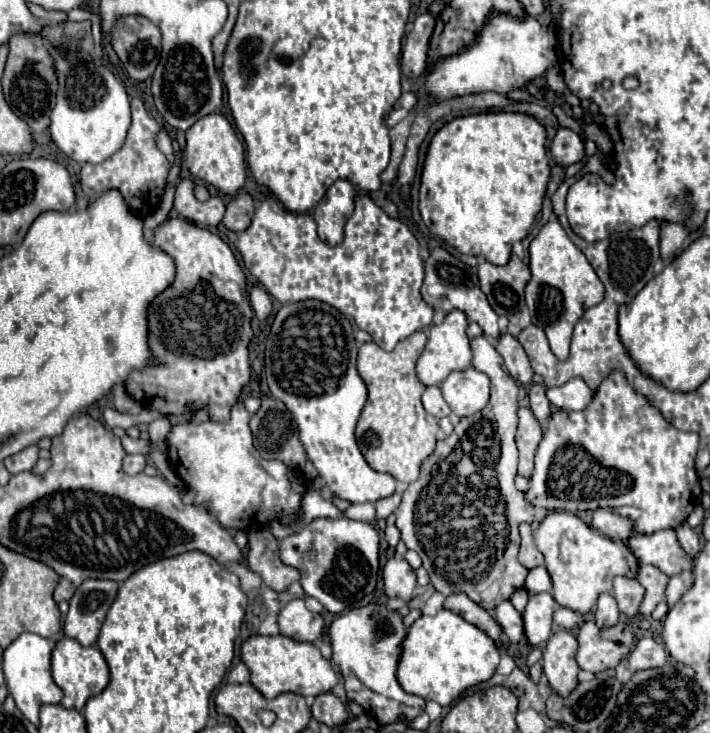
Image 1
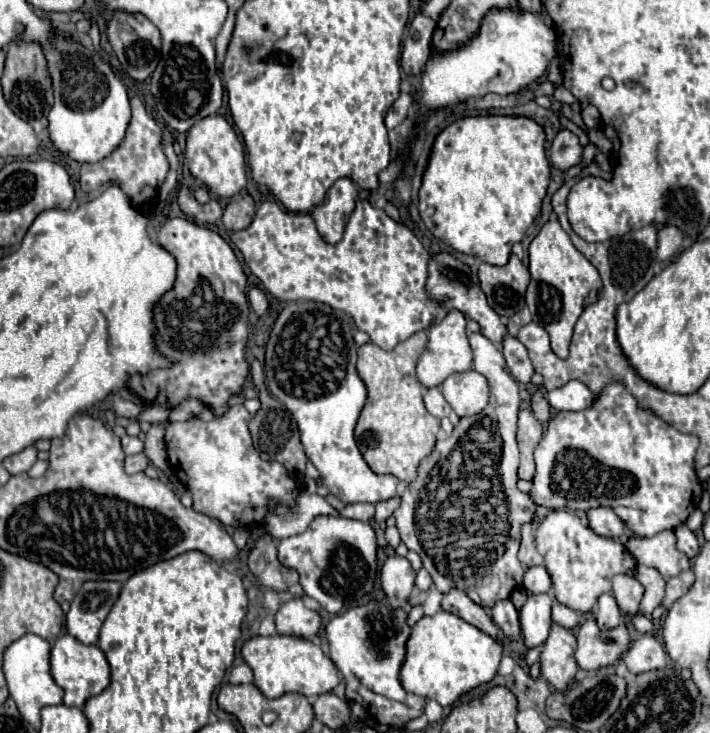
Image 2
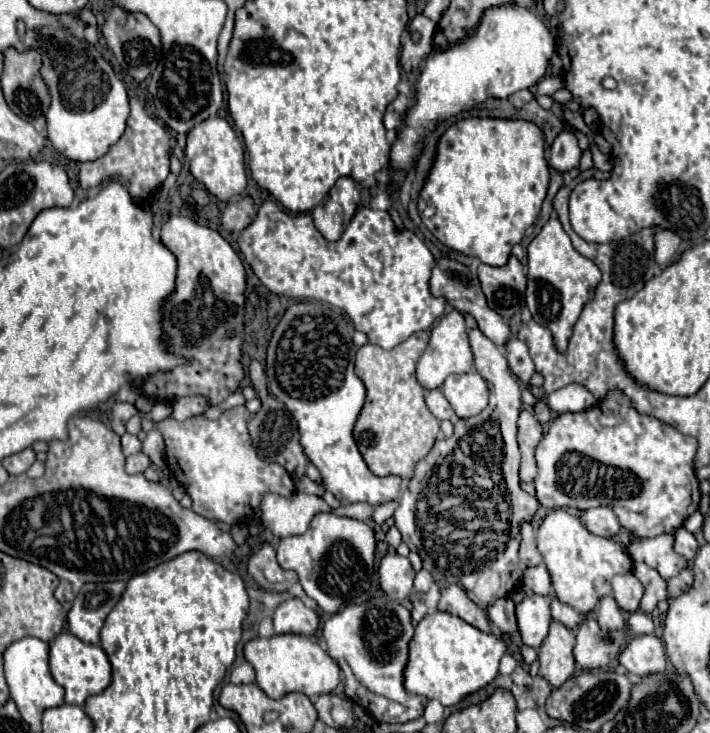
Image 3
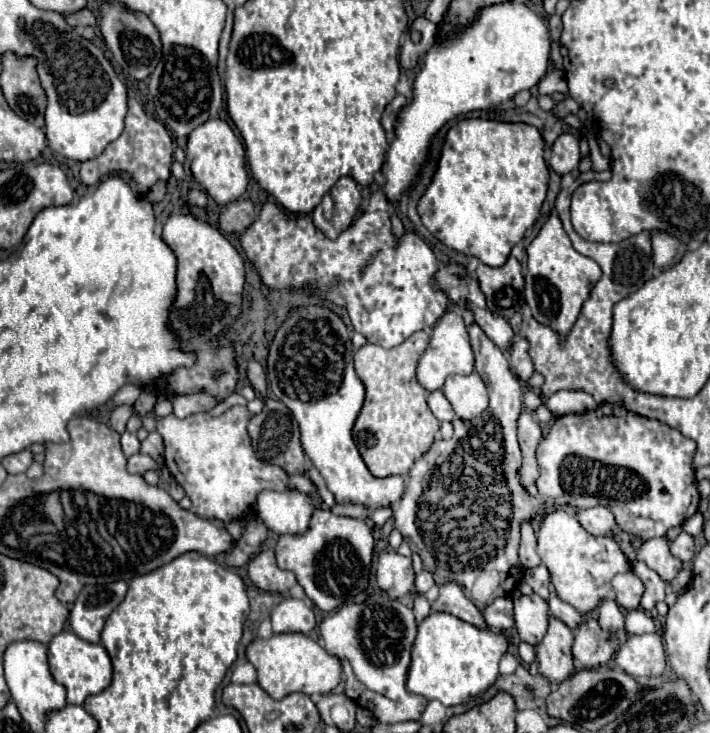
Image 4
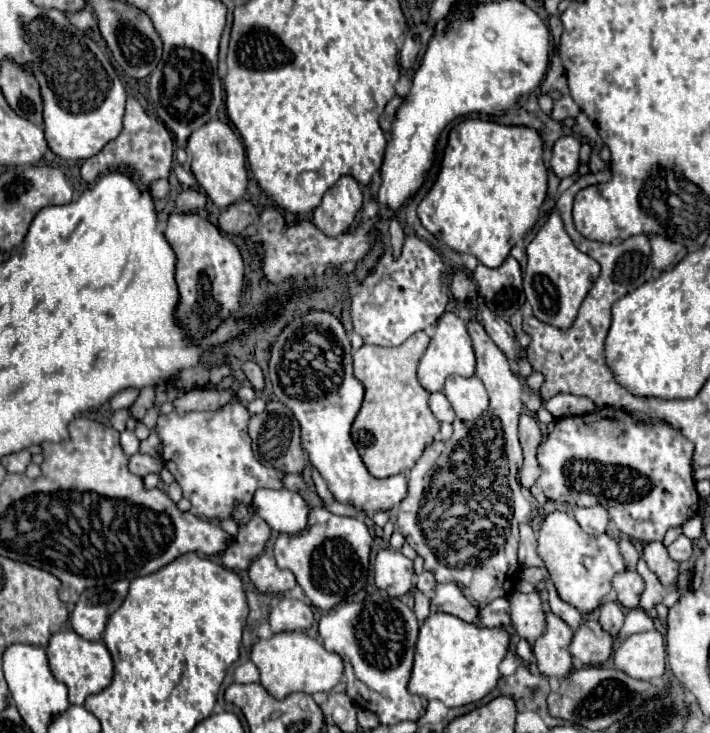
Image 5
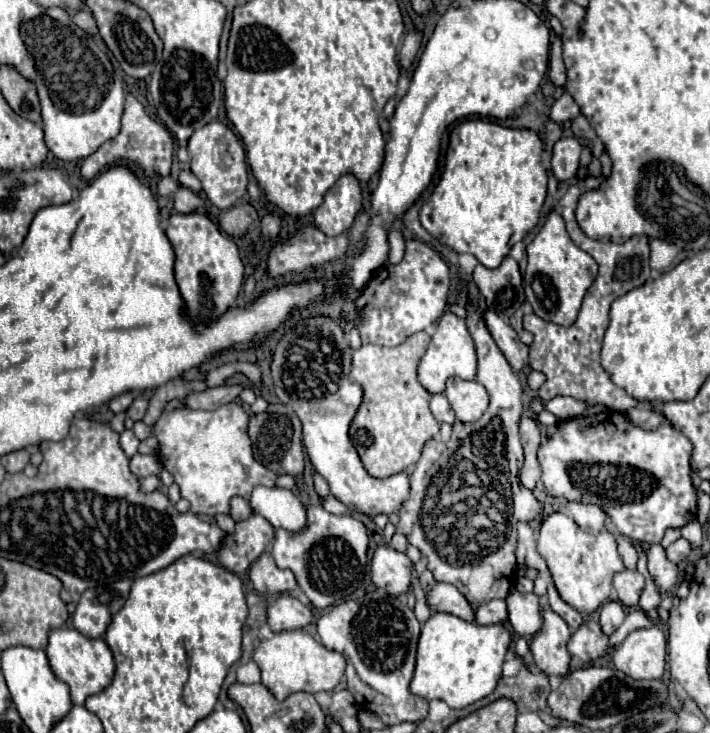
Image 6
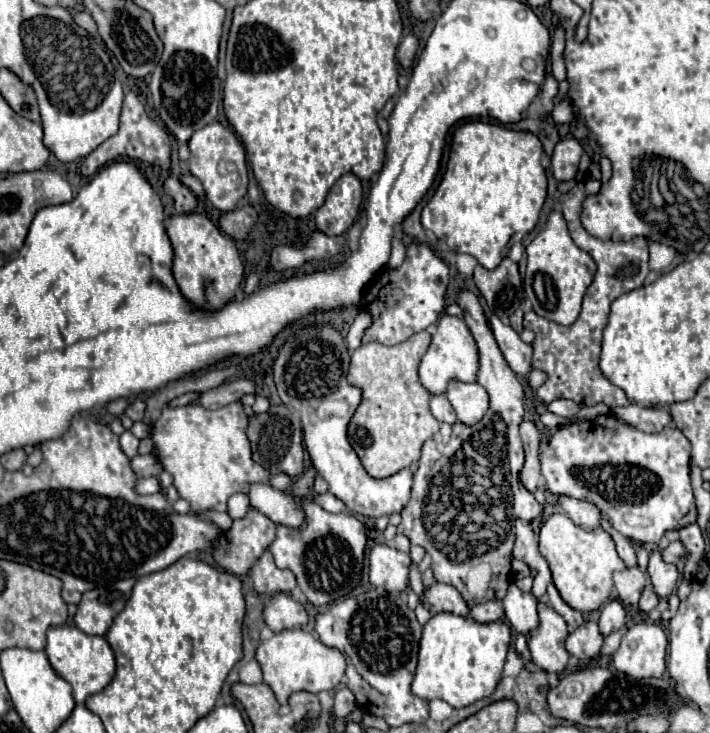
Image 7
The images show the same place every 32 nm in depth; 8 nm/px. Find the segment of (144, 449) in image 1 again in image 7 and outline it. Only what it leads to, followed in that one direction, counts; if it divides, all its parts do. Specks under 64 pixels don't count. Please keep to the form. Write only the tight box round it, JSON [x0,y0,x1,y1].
[120,430,138,458]

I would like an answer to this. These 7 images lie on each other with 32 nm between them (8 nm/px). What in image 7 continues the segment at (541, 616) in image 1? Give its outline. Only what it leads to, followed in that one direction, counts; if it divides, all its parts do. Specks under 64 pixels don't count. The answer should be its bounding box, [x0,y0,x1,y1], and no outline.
[502,582,538,634]

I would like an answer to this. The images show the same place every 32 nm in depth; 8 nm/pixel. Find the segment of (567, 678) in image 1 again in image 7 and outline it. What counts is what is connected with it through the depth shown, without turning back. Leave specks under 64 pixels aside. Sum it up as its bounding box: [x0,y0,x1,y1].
[528,602,570,674]

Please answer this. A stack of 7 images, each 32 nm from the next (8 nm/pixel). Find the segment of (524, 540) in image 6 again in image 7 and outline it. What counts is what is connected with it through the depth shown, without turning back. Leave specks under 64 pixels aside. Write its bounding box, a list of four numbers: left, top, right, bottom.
[512,520,548,576]

